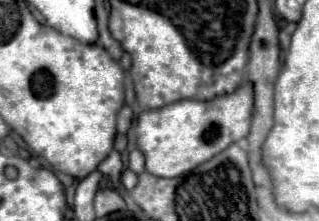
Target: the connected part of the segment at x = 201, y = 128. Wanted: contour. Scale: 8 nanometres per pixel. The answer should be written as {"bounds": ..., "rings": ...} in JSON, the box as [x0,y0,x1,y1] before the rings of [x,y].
{"bounds":[137,86,253,178],"rings":[[[239,86],[233,94],[217,96],[207,102],[179,100],[155,110],[143,110],[137,118],[137,148],[145,156],[145,172],[159,178],[177,178],[191,172],[197,164],[211,160],[229,144],[245,138],[251,126],[253,88]]]}

